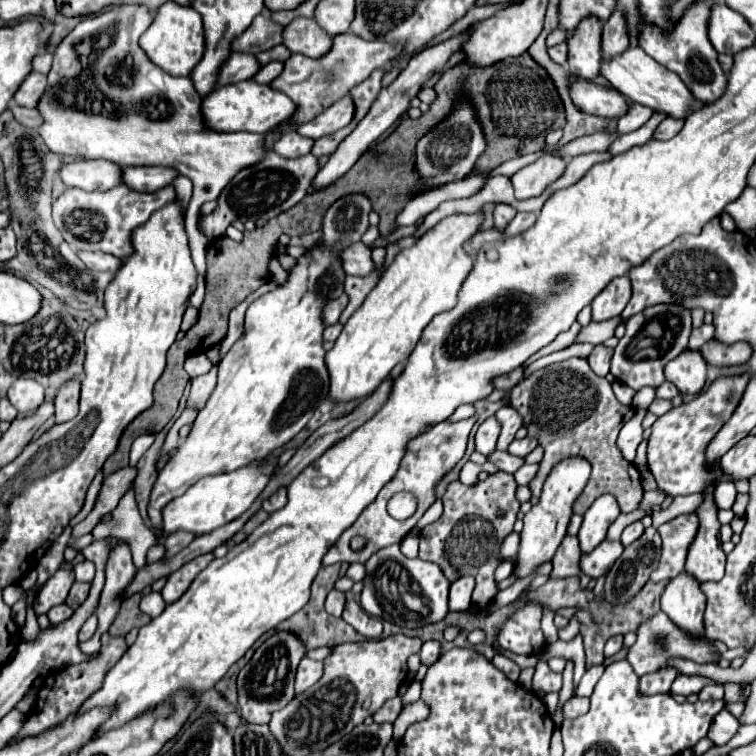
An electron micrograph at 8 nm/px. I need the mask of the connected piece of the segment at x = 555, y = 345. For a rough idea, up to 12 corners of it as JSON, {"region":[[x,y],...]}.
{"region":[[577,321],[561,333],[554,342],[532,355],[527,366],[541,357],[565,349],[573,344],[582,326]]}

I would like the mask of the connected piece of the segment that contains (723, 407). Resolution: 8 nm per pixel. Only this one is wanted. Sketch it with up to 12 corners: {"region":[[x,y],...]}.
{"region":[[750,374],[720,376],[652,424],[648,468],[668,496],[722,478],[710,438]]}

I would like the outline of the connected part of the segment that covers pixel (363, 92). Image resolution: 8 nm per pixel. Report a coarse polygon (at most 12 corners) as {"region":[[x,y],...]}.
{"region":[[374,70],[370,78],[350,90],[354,122],[366,116],[376,100],[384,70]]}

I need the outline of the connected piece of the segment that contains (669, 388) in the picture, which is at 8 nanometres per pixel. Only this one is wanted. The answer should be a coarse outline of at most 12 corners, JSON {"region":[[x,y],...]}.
{"region":[[664,382],[656,388],[658,398],[672,400],[678,396],[678,388],[672,382]]}

